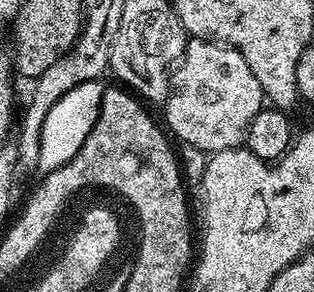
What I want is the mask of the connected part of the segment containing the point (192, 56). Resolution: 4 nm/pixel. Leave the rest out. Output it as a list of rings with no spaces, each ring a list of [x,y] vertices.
[[[192,38],[170,73],[170,91],[162,108],[168,119],[167,131],[176,135],[180,144],[198,146],[198,150],[211,154],[241,147],[254,114],[265,104],[262,86],[258,86],[258,78],[254,78],[239,50]]]

